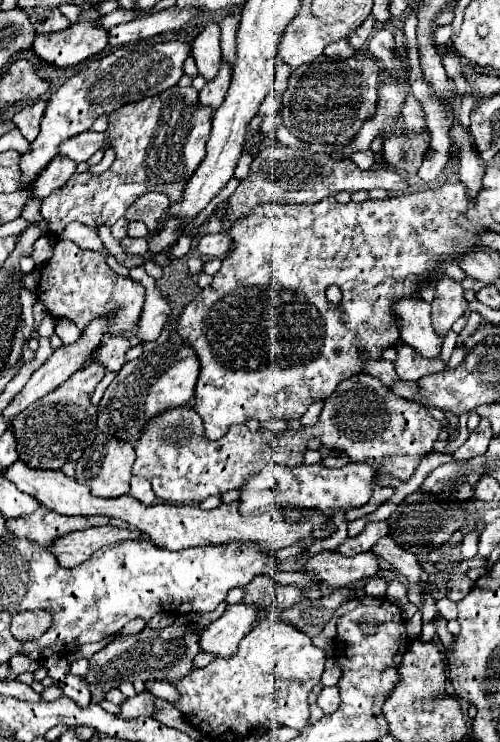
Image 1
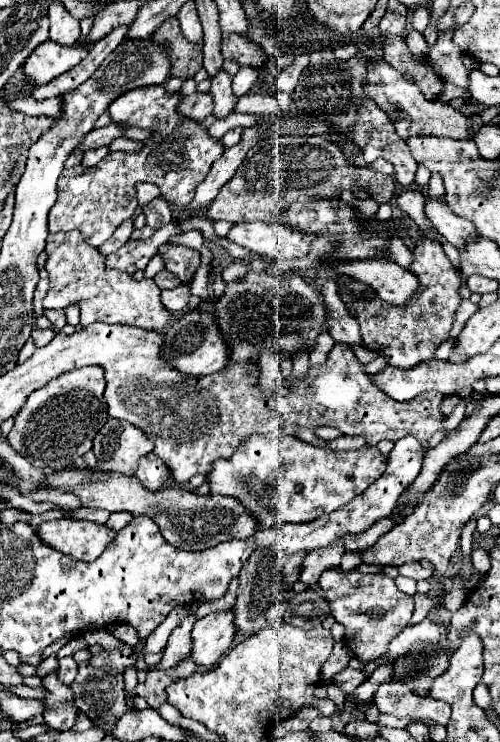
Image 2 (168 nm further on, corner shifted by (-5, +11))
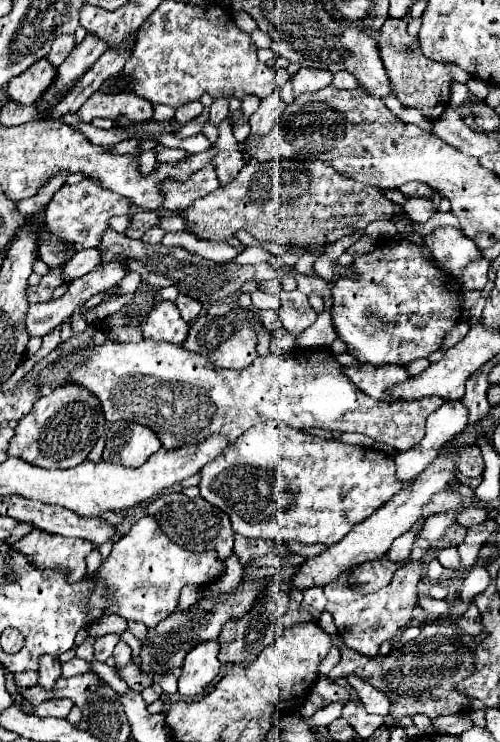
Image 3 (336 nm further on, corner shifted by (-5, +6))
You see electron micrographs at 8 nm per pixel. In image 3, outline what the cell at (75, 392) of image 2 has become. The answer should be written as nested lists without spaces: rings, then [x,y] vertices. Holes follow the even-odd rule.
[[[57,386],[51,394],[39,398],[31,412],[21,418],[7,454],[41,468],[73,468],[87,458],[103,430],[103,410],[89,390],[83,386]]]

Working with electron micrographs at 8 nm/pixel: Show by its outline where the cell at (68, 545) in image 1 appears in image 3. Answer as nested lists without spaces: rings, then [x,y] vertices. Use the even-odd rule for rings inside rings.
[[[33,528],[27,536],[11,544],[11,548],[25,554],[35,568],[59,570],[65,574],[67,582],[79,582],[87,572],[85,556],[93,550],[93,544],[83,542],[81,538],[55,536]]]

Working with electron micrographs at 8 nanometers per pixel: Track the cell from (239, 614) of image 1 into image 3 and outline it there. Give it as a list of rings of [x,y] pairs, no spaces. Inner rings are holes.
[[[207,642],[187,654],[179,674],[179,694],[189,700],[203,692],[203,688],[219,674],[219,642]]]

